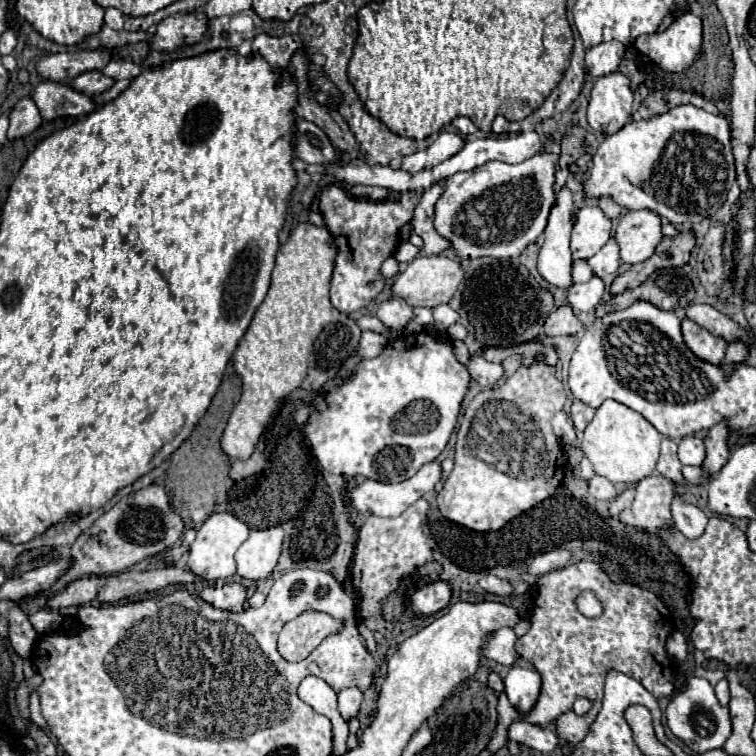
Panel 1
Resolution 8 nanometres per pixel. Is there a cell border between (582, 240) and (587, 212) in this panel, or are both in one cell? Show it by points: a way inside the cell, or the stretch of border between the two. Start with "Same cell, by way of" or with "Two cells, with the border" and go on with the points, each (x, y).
Same cell, by way of (587, 226)

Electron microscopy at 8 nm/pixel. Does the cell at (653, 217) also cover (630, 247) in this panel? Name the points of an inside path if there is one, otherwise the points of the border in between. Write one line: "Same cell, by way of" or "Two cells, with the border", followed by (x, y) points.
Same cell, by way of (642, 229)

